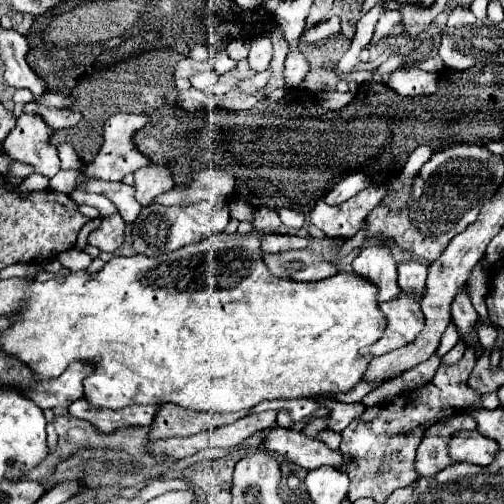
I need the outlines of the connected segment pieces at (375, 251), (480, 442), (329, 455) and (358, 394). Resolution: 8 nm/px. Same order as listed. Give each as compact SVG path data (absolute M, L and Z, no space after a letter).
M369 245L353 259L353 271L379 287L379 301L391 301L399 295L397 263L389 245Z
M457 431L449 437L447 451L453 461L467 461L475 465L487 465L497 453L495 441L483 437L479 431Z
M281 427L273 429L265 435L263 447L285 455L289 461L293 461L305 469L317 469L321 465L339 469L347 463L347 457L339 449L329 449L319 439L311 441L311 439L303 437L299 431L289 431L289 429L281 429Z
M361 381L357 383L349 393L339 393L339 395L327 395L327 397L335 397L337 401L361 401L369 391L373 391L377 385L369 385L367 381Z

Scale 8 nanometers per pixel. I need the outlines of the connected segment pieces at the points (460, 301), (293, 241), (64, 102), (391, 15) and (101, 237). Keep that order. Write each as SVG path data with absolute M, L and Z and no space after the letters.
M467 291L459 293L459 297L455 297L455 301L453 301L453 305L451 305L451 321L453 321L453 325L457 327L459 335L461 335L461 337L467 337L467 335L475 329L477 319L479 319L479 315L477 315L477 311L473 309Z
M263 233L261 247L265 253L283 253L291 249L305 249L309 245L307 237L299 235L279 235L279 233Z
M45 93L45 95L37 101L37 105L43 105L43 107L57 107L57 109L61 109L61 107L71 105L71 99L69 99L67 95L61 95L61 93Z
M393 10L385 13L381 19L377 22L375 27L375 31L373 34L373 38L370 42L371 45L376 45L378 41L387 36L388 32L390 32L395 25L400 23L402 20L402 16L399 10Z
M113 213L105 217L105 229L95 229L93 233L89 233L89 245L95 245L107 253L115 253L123 241L123 233L125 223L119 213Z

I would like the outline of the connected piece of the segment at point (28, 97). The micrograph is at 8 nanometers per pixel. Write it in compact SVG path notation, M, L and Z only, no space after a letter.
M17 89L13 101L15 101L15 111L13 111L13 115L19 117L19 115L21 115L21 107L23 107L25 103L31 103L31 101L33 101L33 93L27 91L27 89Z

